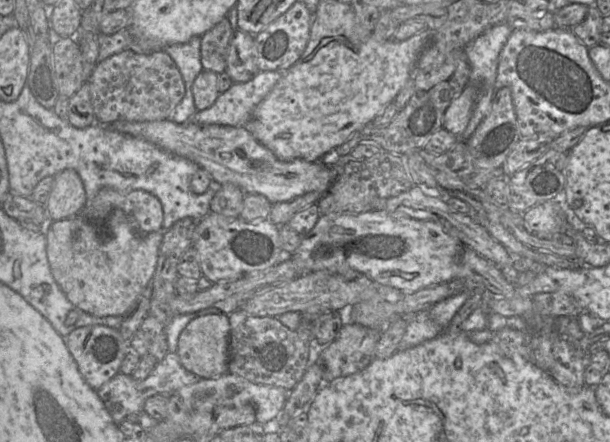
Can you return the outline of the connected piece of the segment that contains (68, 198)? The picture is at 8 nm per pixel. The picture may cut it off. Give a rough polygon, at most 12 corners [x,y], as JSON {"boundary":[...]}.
{"boundary":[[73,169],[54,176],[46,203],[54,221],[80,214],[87,202]]}

